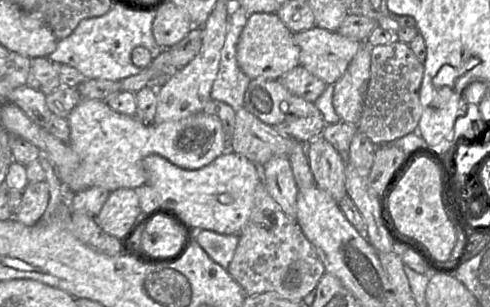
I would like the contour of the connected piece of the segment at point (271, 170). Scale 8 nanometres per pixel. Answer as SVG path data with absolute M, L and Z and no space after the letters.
M274 157L263 166L267 191L286 216L296 221L298 187L288 158Z

